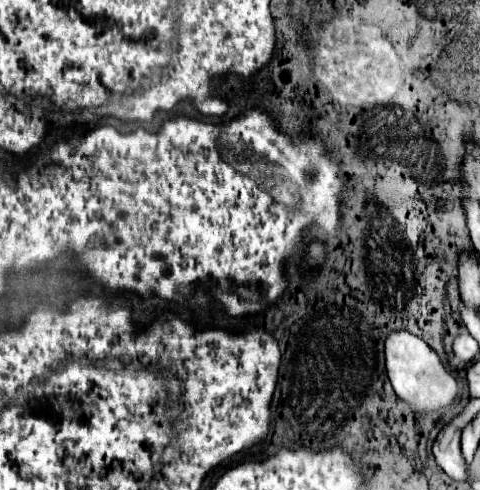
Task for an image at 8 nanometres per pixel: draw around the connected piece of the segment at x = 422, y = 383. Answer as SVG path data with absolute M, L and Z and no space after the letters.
M405 330L393 332L385 342L385 360L387 376L393 384L395 394L413 410L413 414L431 414L443 410L455 404L455 400L459 398L457 378L445 368L439 354L419 336L413 336Z

